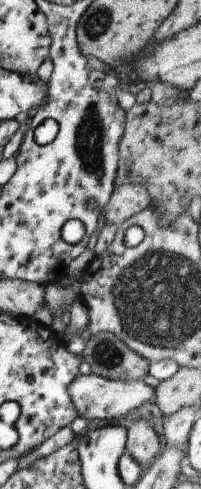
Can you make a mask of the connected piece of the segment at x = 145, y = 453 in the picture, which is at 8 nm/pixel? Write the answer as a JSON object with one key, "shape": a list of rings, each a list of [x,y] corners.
{"shape":[[[140,418],[127,430],[126,452],[137,460],[142,467],[148,468],[160,454],[163,441],[153,430],[148,420]]]}

